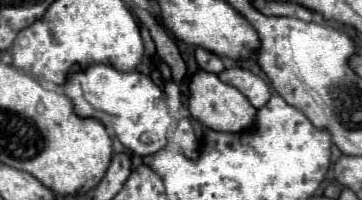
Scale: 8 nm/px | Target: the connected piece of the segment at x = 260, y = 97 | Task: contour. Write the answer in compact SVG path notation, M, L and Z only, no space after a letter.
M237 66L237 68L229 68L229 70L223 70L219 74L219 78L225 82L225 84L231 84L235 86L239 92L243 92L247 96L247 100L255 106L255 108L261 108L267 100L269 100L269 86L265 84L263 78L255 76L253 72Z

